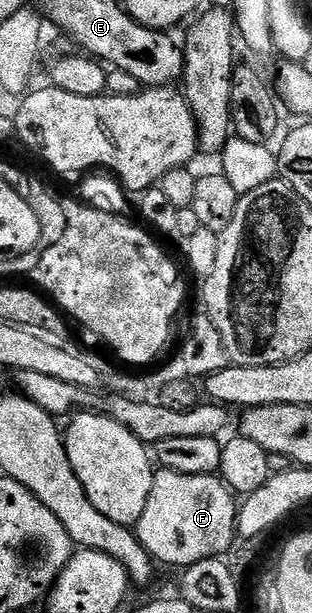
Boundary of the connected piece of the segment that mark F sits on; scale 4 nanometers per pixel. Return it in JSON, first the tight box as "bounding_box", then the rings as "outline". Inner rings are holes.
{"bounding_box":[136,470,239,569],"outline":[[[159,470],[152,481],[152,493],[144,513],[136,524],[138,540],[148,549],[148,553],[159,564],[185,569],[205,559],[225,556],[226,550],[236,543],[239,504],[229,487],[218,475],[185,475],[175,471]]]}

